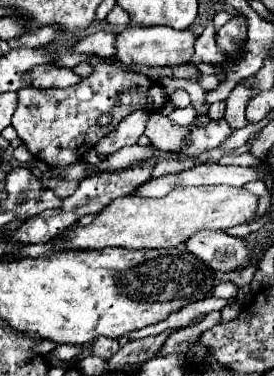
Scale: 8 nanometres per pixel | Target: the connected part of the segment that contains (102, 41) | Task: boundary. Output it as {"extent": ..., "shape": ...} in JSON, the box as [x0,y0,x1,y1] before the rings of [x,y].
{"extent":[71,29,117,57],"shape":[[[99,29],[99,31],[83,37],[81,41],[77,41],[71,47],[71,51],[73,53],[93,53],[99,57],[115,57],[115,37],[117,37],[117,33]]]}

